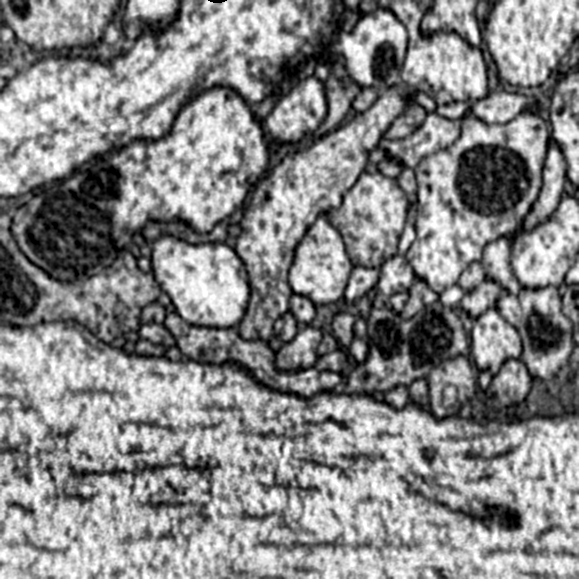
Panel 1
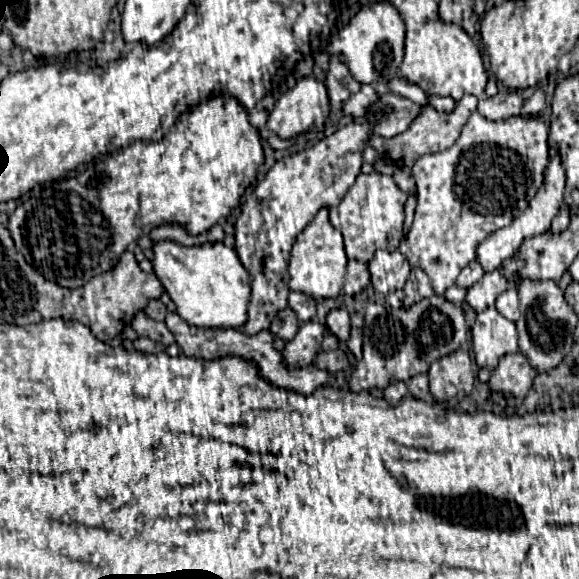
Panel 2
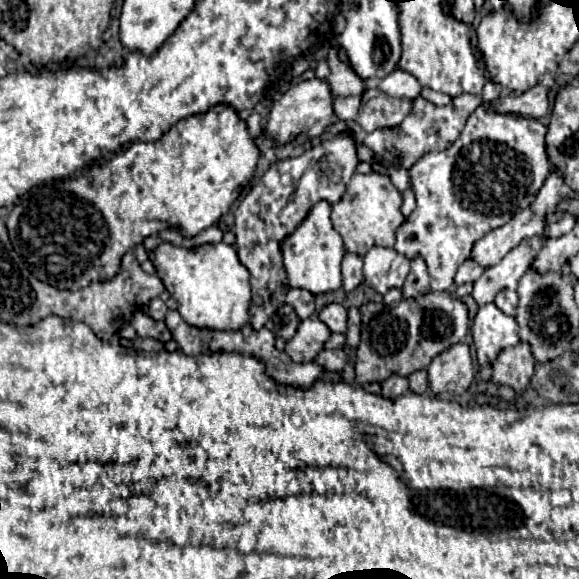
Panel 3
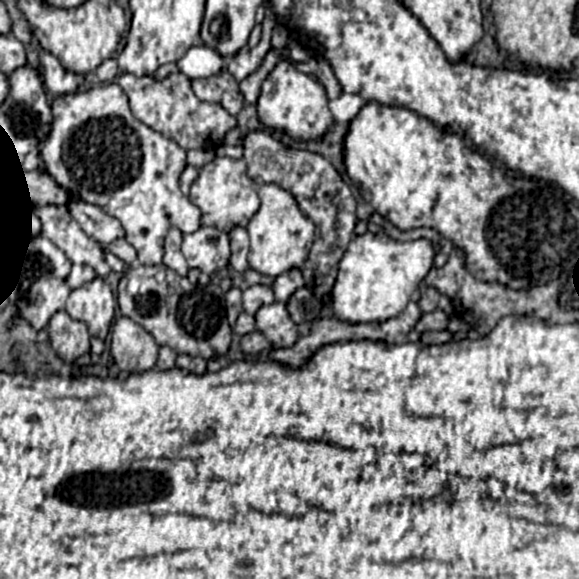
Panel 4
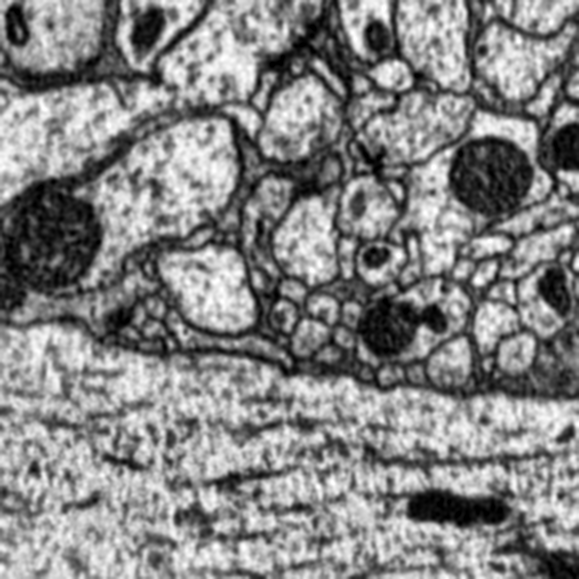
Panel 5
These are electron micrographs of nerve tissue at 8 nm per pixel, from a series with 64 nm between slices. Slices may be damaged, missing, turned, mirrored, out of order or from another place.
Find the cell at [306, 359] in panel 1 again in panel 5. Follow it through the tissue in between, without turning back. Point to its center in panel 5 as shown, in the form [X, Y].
[311, 335]

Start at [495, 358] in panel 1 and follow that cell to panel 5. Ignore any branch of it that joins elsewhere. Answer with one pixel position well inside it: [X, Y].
[495, 320]

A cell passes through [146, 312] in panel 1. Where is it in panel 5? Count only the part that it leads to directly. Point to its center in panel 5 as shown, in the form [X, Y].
[156, 307]

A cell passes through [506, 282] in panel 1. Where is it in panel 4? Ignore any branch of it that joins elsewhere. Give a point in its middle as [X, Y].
[102, 229]

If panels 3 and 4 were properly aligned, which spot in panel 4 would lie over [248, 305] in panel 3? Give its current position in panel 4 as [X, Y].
[338, 294]

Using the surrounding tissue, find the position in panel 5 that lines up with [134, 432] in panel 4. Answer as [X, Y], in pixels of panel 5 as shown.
[446, 452]

